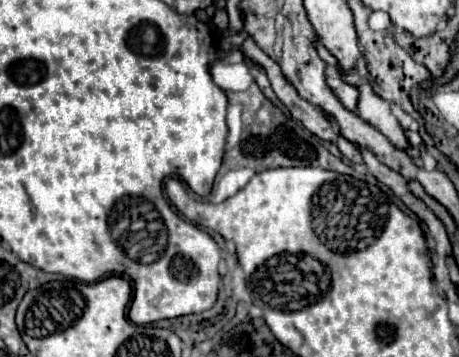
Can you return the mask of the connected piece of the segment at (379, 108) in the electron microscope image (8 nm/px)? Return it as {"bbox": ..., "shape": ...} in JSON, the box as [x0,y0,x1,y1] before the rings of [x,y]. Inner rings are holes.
{"bbox":[340,69,408,149],"shape":[[[352,69],[352,71],[340,71],[340,75],[348,83],[358,85],[358,89],[360,89],[360,103],[358,103],[358,111],[356,113],[364,121],[368,121],[370,125],[374,125],[382,135],[386,135],[398,149],[406,149],[408,147],[408,141],[404,137],[404,131],[402,131],[400,123],[398,123],[398,119],[392,113],[392,105],[388,101],[380,99],[372,91],[370,83],[366,79],[360,79],[358,77],[356,69]]]}

